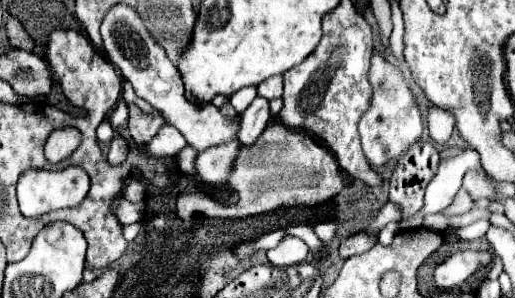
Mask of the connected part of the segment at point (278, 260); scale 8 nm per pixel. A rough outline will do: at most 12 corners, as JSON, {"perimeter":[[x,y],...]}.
{"perimeter":[[291,235],[283,237],[267,259],[275,267],[307,261],[309,247]]}

